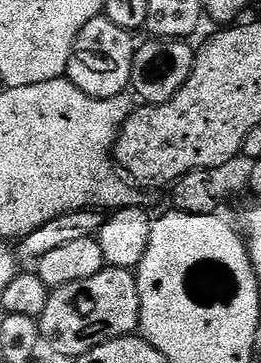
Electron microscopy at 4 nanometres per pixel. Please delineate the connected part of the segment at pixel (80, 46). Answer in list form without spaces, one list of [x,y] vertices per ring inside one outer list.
[[[102,17],[87,21],[87,25],[83,25],[83,33],[79,33],[73,46],[67,77],[76,87],[83,89],[83,93],[96,99],[110,99],[126,94],[131,87],[131,65],[135,50],[133,39],[130,32],[119,29],[119,25],[110,19]]]

